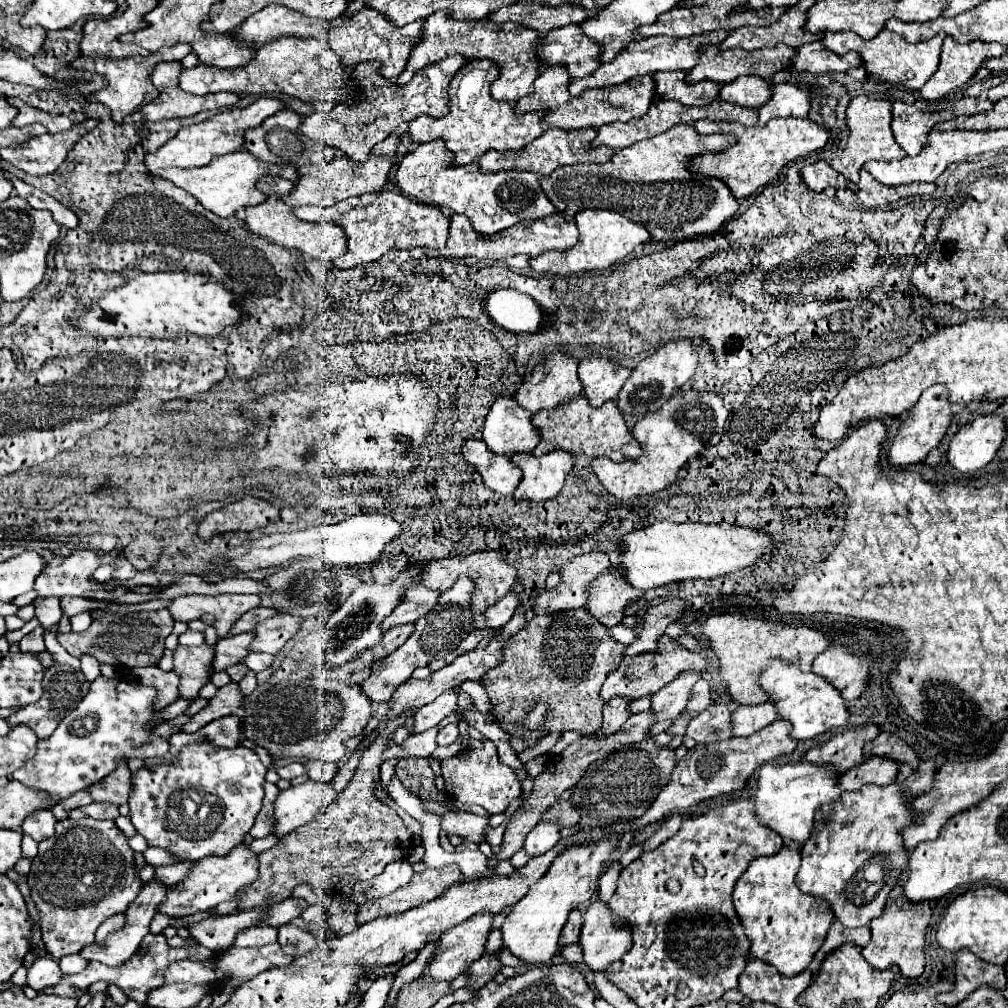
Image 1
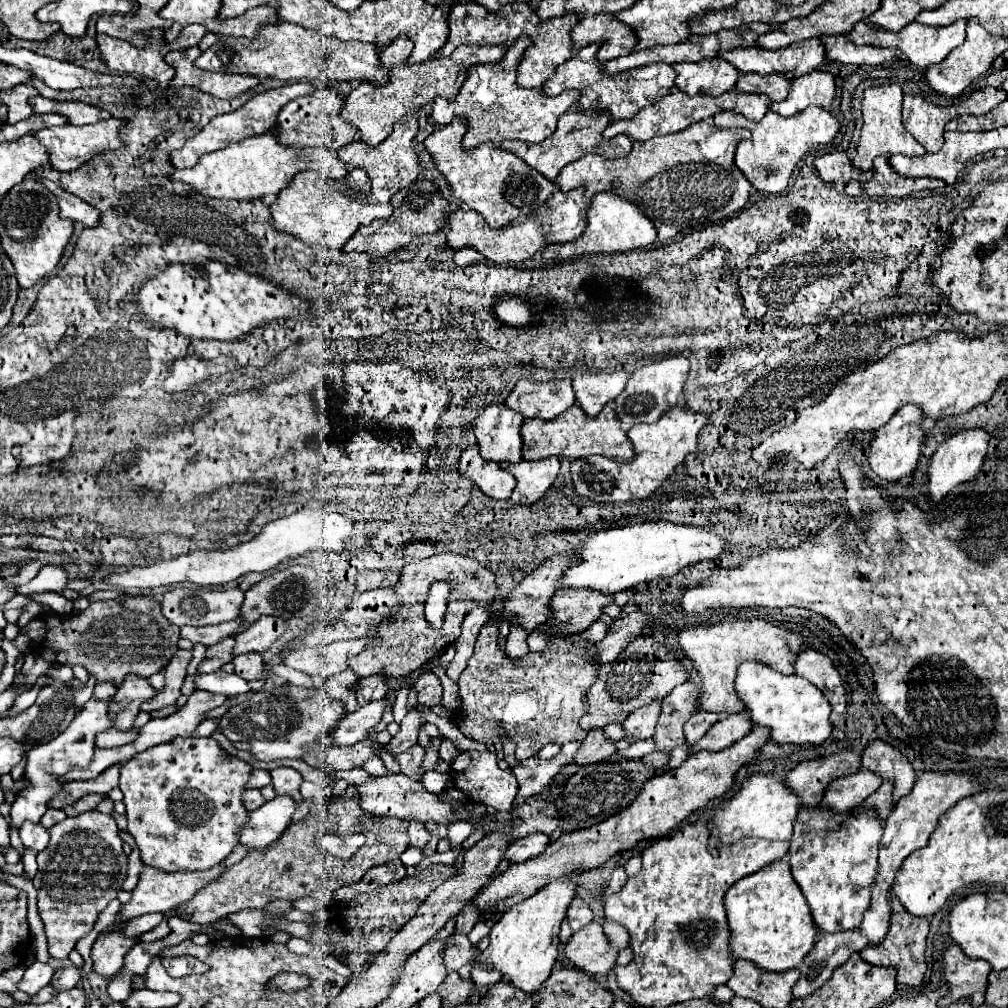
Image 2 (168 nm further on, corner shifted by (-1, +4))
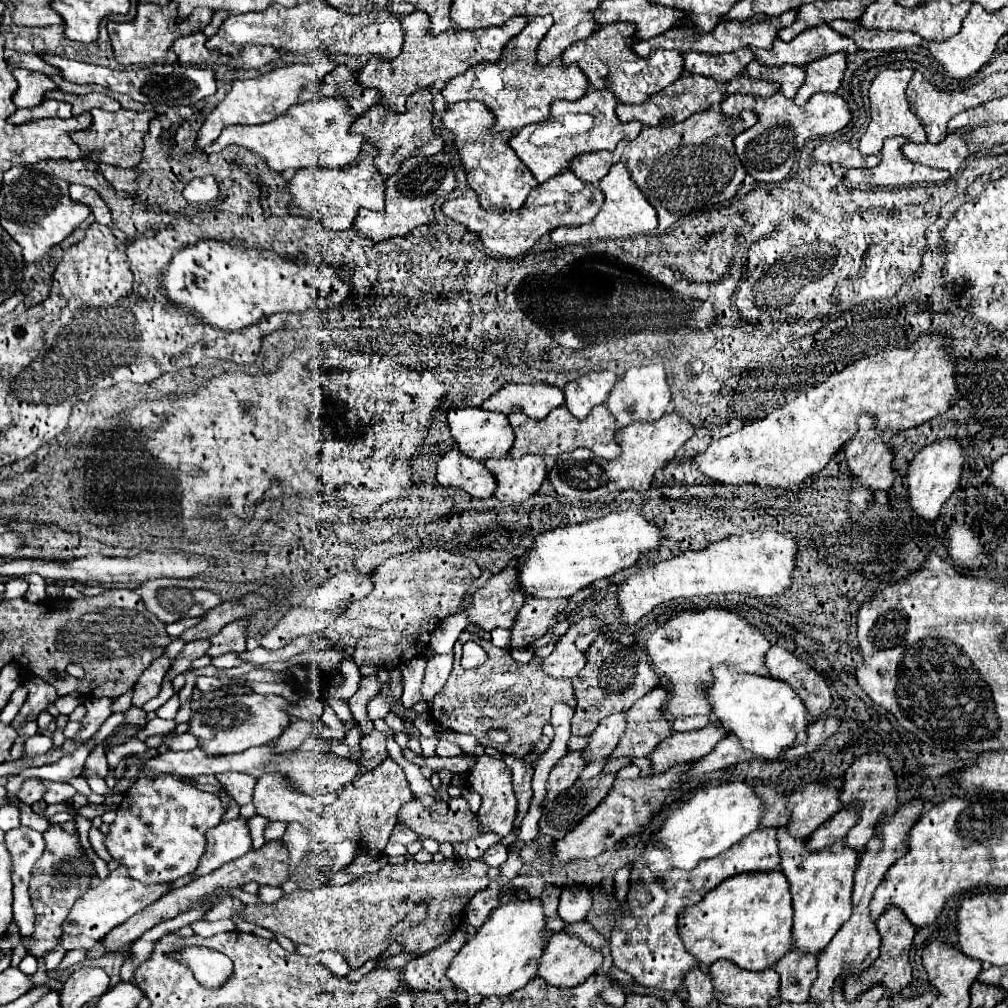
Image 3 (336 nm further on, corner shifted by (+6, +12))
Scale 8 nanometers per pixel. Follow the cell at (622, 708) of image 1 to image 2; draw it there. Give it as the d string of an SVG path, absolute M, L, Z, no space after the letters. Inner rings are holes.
M594 728L584 738L580 750L574 756L574 762L580 764L592 764L600 760L608 760L616 752L616 744L606 736L604 728Z

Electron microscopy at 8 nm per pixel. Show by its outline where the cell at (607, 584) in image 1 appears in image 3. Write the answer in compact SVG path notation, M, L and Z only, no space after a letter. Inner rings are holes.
M525 598L525 604L521 606L511 626L509 648L529 646L541 636L545 636L545 632L549 632L557 624L555 614L563 612L565 606L567 598L555 598L555 600Z

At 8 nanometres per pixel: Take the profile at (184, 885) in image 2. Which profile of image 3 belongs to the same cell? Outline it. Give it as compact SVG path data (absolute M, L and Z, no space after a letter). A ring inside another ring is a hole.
M119 866L117 870L109 872L109 876L105 880L89 886L87 892L75 900L73 908L69 910L69 914L63 922L63 934L59 940L61 948L65 952L69 952L69 950L77 950L77 948L87 950L87 948L95 946L95 942L99 942L111 928L119 926L121 922L125 922L133 914L141 912L145 906L153 904L169 888L171 888L171 884L143 886L143 882L133 882L133 878L129 878L129 874L125 874L125 868Z

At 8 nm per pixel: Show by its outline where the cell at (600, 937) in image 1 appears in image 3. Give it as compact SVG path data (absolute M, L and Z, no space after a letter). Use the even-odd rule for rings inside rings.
M555 932L547 940L537 964L537 976L547 984L557 988L573 988L583 984L601 968L603 956L581 940L571 938L565 932Z

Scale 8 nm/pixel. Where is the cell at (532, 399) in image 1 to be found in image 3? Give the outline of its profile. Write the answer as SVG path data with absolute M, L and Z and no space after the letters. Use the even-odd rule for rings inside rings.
M509 384L487 398L481 408L501 414L523 412L529 418L543 420L553 408L563 406L563 394L549 384Z

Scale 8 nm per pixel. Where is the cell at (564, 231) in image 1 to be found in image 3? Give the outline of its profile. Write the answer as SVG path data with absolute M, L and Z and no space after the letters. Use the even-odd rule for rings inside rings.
M569 170L569 172L559 174L557 178L551 178L549 182L533 188L533 192L529 194L523 208L515 210L515 212L491 214L481 208L477 194L447 200L441 208L443 208L445 216L453 218L455 222L463 224L469 230L479 232L479 238L485 242L485 248L489 248L491 252L501 252L501 254L507 252L509 256L521 256L543 234L549 234L559 226L577 226L577 224L589 222L593 216L599 214L603 200L605 200L605 196L597 184L583 182Z

